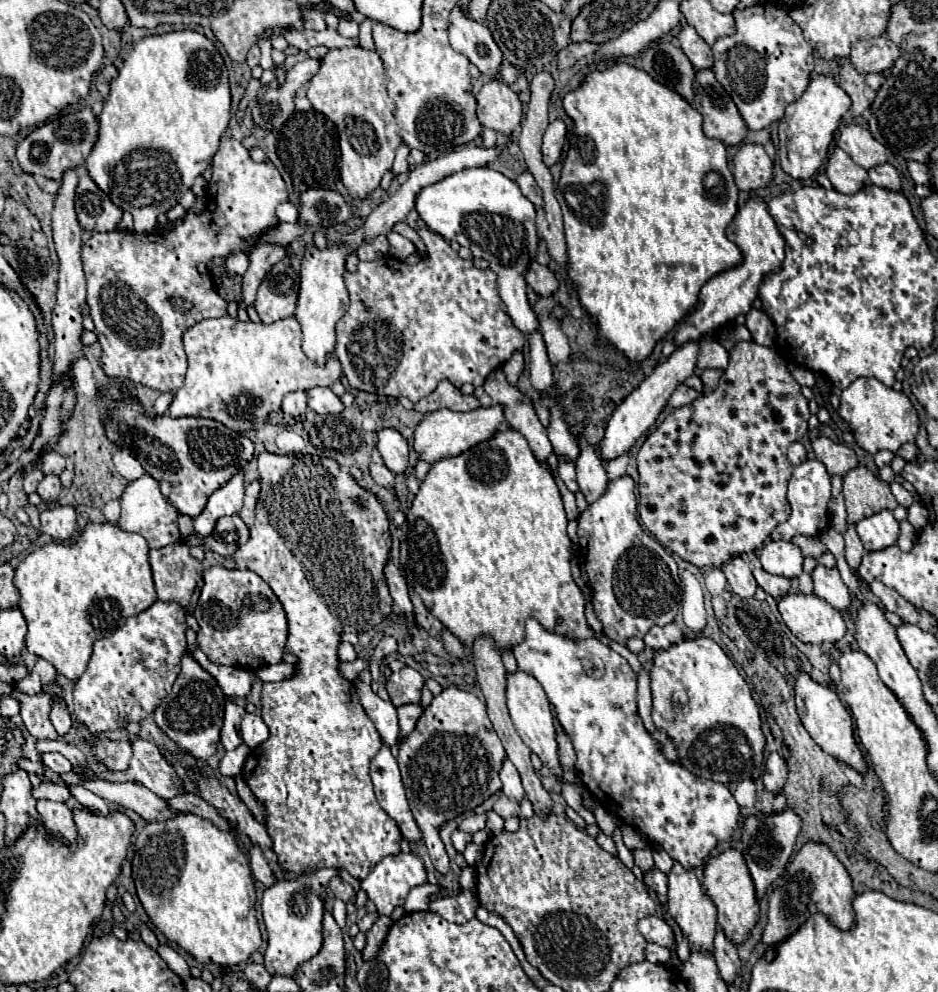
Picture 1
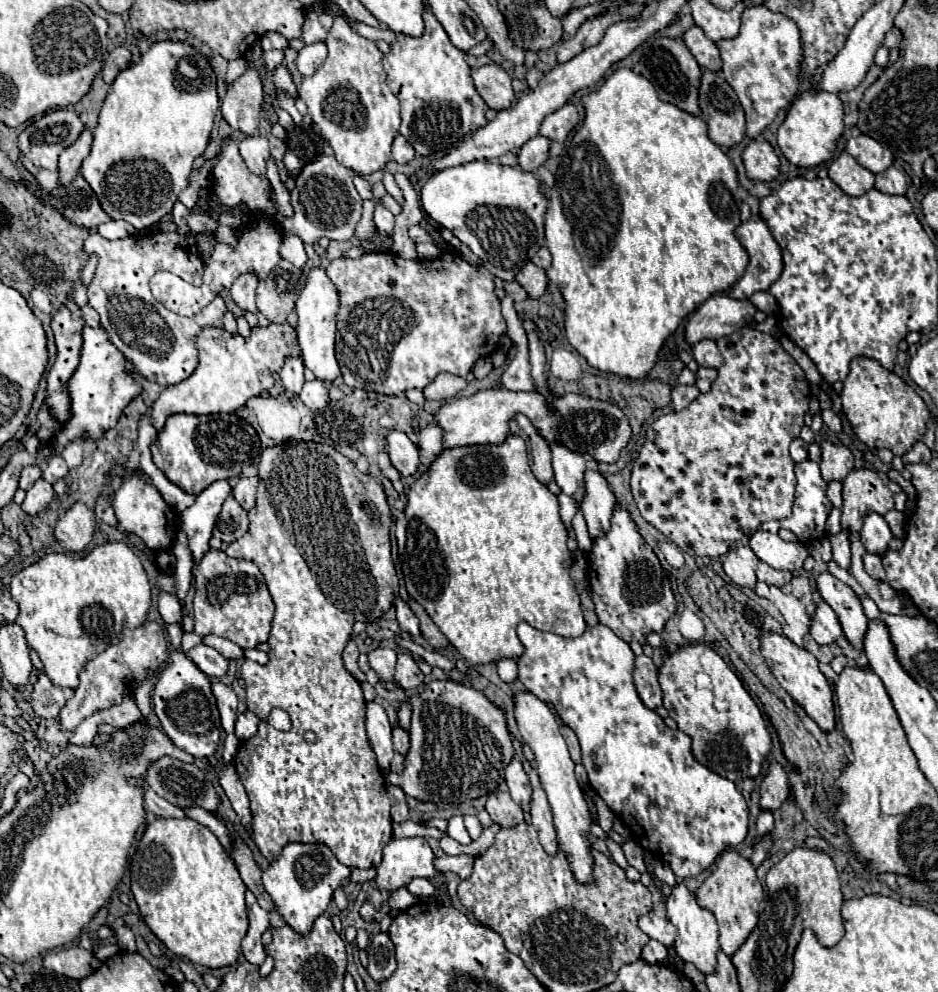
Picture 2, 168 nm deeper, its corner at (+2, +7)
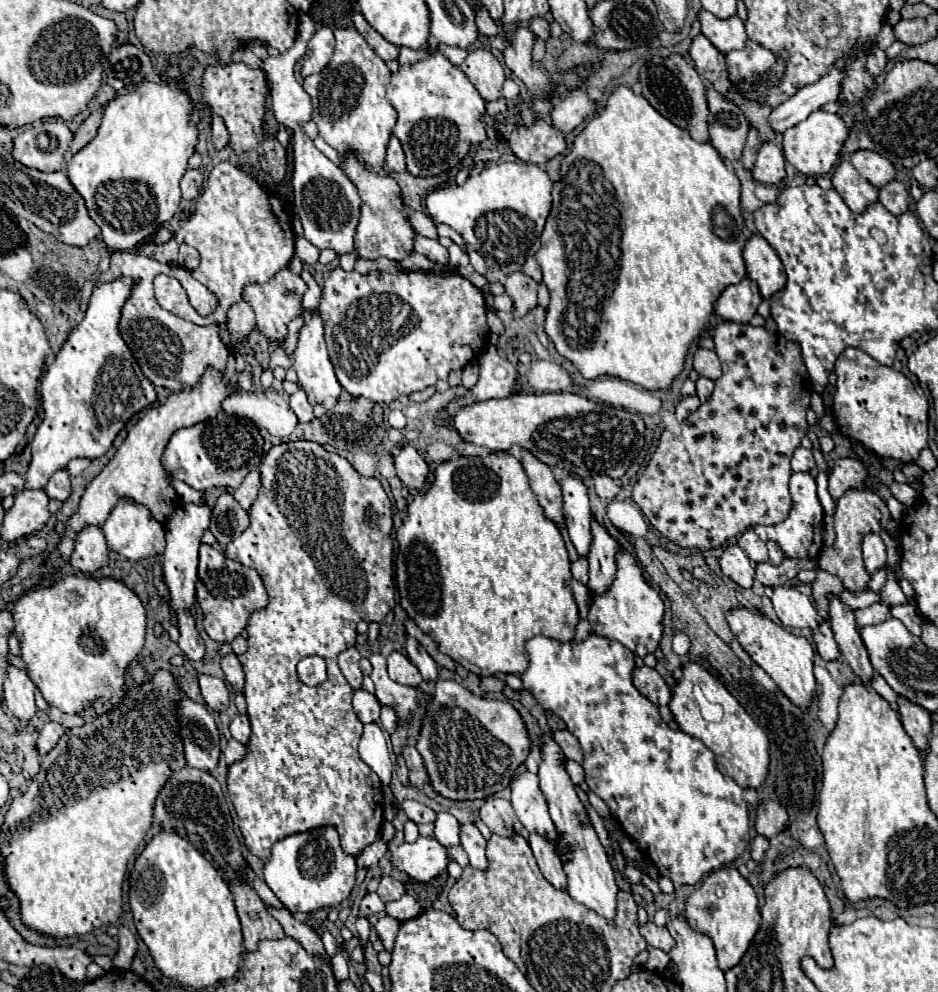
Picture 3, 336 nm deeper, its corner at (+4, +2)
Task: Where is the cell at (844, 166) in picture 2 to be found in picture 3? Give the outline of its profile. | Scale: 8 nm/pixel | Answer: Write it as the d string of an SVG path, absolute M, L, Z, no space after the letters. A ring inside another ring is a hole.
M843 159L837 165L831 181L835 191L841 195L841 199L855 213L861 213L869 203L877 201L879 189L873 187L867 179L863 179L847 159Z

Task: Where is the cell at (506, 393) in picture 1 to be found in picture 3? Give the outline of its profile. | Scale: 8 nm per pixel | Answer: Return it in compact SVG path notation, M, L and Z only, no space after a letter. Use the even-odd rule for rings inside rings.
M521 449L523 453L523 469L529 477L531 489L539 499L539 505L543 507L545 515L555 521L557 525L563 525L563 509L561 509L561 489L557 479L553 477L553 471L549 465L539 461L531 451Z

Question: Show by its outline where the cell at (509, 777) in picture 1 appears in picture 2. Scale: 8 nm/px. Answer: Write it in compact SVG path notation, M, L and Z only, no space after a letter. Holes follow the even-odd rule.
M513 758L511 764L505 770L505 782L509 786L511 798L523 808L523 812L529 812L531 804L531 782L527 778L527 772L523 770L523 764L519 758Z

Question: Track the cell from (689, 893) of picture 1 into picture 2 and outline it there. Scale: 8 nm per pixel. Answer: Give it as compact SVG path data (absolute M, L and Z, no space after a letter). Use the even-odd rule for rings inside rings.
M677 884L667 898L667 918L673 926L677 926L679 934L675 938L675 952L689 964L693 964L699 972L703 974L713 974L715 972L715 962L717 962L717 952L719 952L719 940L717 940L717 922L715 916L701 908L695 900L695 896L687 890L685 884Z

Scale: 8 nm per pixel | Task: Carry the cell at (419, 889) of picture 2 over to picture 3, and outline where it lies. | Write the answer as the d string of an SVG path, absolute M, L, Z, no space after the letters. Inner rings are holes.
M383 877L379 881L379 889L377 889L377 895L381 901L389 903L389 901L397 901L401 899L401 895L405 895L405 885L393 877Z

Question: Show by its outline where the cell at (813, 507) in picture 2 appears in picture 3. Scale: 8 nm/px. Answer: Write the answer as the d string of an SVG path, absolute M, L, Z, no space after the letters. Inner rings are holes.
M793 473L791 481L789 481L789 491L791 491L791 513L785 521L777 523L777 525L757 525L753 527L753 531L763 539L769 541L773 539L787 557L795 557L795 559L805 559L811 557L815 559L823 547L823 507L819 503L817 497L817 485L815 479L809 473Z

